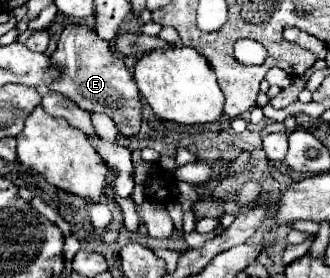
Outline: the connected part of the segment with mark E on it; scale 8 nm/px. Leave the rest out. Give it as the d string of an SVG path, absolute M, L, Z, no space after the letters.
M70 24L64 28L58 50L52 54L52 60L60 64L62 74L56 84L50 84L50 90L64 92L72 102L76 102L86 112L108 114L122 136L134 136L140 130L142 122L142 100L136 88L136 82L126 68L120 56L114 56L108 42L100 40L92 28L86 24Z

